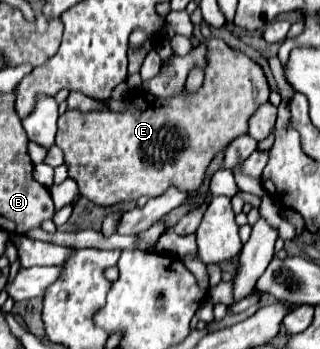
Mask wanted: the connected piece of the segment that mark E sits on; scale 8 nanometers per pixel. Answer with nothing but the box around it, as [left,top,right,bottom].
[56,38,270,206]

